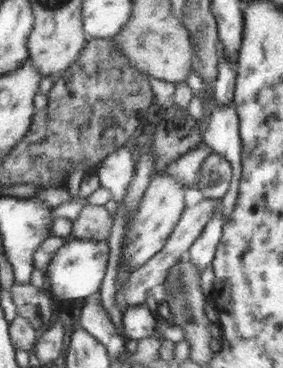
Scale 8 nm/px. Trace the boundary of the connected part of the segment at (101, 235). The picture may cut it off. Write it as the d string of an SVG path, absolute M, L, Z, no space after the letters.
M88 203L73 221L71 236L90 241L105 241L113 230L113 215L105 206Z

